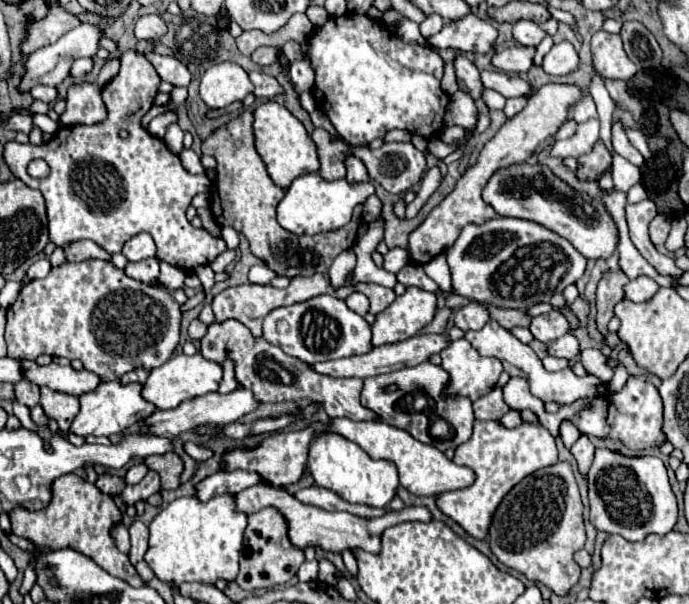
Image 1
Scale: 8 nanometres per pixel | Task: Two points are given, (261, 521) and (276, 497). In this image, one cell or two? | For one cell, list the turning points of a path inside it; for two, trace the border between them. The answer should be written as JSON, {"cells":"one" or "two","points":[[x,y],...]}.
{"cells":"two","points":[[247,515],[260,512],[260,510],[267,507],[279,510],[287,522],[288,540],[290,540],[293,546]]}

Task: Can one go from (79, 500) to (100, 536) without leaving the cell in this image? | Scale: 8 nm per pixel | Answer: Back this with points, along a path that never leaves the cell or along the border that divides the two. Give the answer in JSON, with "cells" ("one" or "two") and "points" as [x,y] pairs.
{"cells":"one","points":[[89,521]]}

